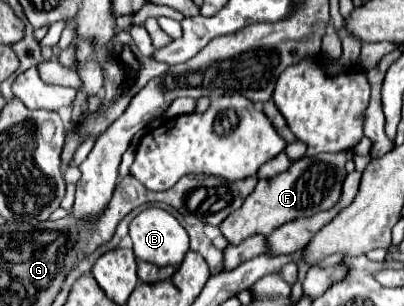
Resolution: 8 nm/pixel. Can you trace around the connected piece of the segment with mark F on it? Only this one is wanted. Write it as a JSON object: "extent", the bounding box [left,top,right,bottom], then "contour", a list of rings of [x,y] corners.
{"extent":[219,153,347,245],"contour":[[[319,153],[315,157],[301,157],[291,167],[271,179],[259,179],[255,191],[245,199],[243,207],[231,213],[219,227],[231,245],[239,245],[251,235],[267,235],[283,223],[311,217],[319,211],[329,211],[341,197],[341,187],[347,177],[347,153]]]}

